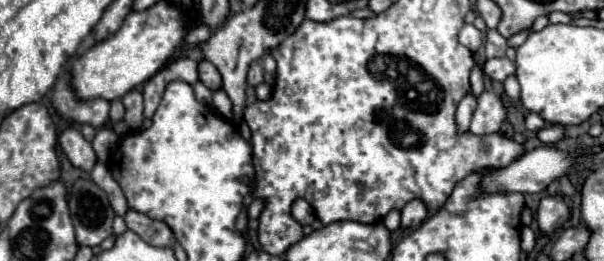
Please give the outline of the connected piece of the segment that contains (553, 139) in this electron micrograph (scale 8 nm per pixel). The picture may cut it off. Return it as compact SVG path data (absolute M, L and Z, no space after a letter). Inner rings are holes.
M552 125L552 127L544 127L544 129L538 131L538 139L542 143L548 143L548 145L556 145L562 137L564 137L564 127L562 125Z

